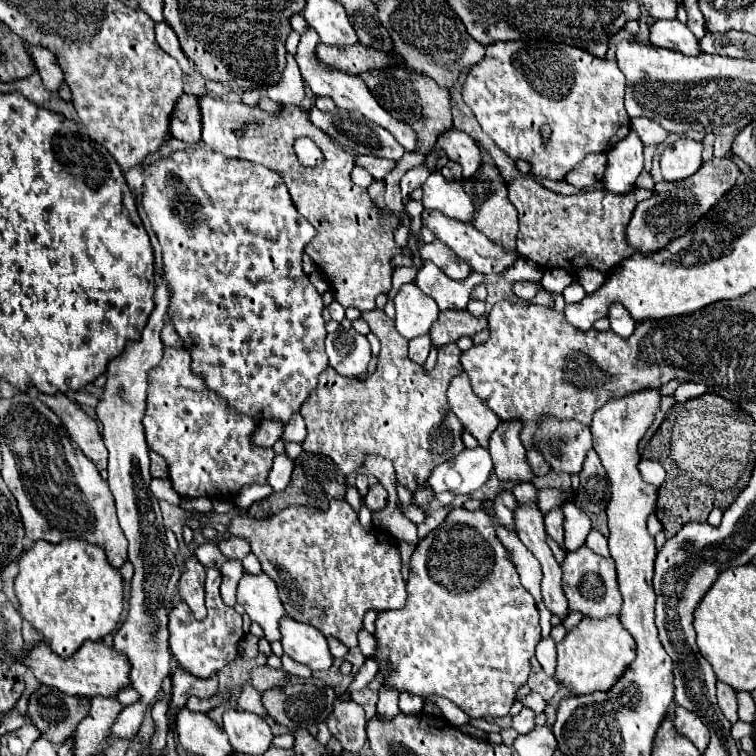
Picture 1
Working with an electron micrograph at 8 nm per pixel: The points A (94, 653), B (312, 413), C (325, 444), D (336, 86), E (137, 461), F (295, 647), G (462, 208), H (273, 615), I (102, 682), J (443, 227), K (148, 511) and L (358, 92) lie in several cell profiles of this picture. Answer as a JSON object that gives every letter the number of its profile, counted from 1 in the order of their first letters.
{"A":1,"B":2,"C":2,"D":3,"E":4,"F":5,"G":6,"H":7,"I":1,"J":8,"K":4,"L":3}

